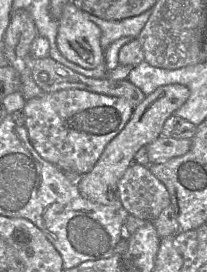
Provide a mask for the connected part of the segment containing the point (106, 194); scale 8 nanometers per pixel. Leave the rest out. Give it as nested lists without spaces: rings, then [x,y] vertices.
[[[181,84],[161,86],[146,96],[142,103],[134,108],[130,120],[121,132],[106,145],[93,169],[77,179],[81,195],[103,206],[116,208],[121,215],[122,223],[125,223],[129,213],[123,208],[120,201],[119,180],[134,162],[135,154],[162,135],[166,120],[188,100],[189,96],[190,90]]]

